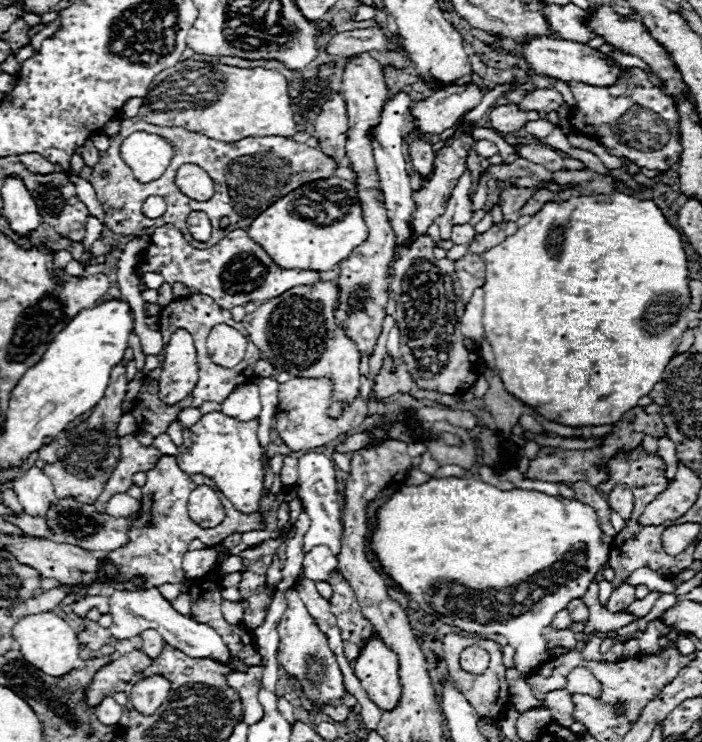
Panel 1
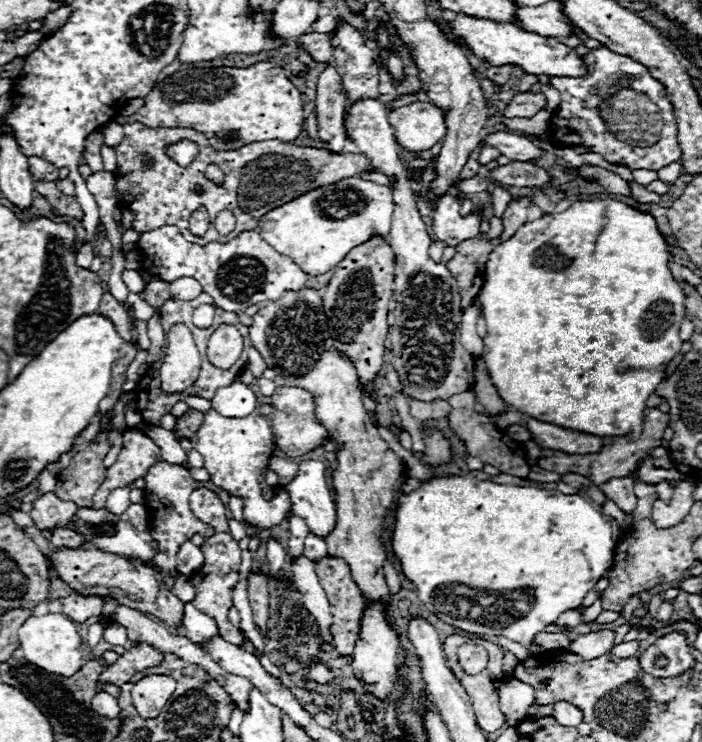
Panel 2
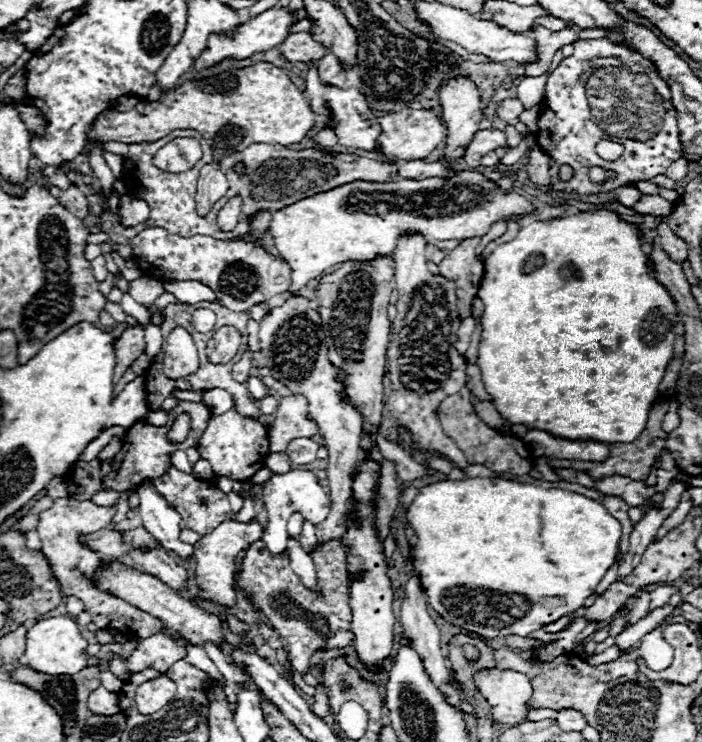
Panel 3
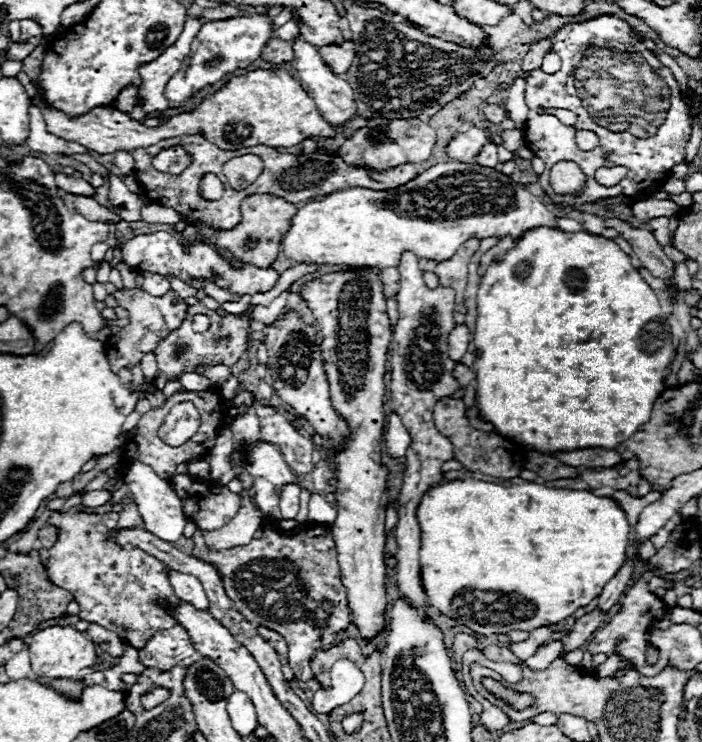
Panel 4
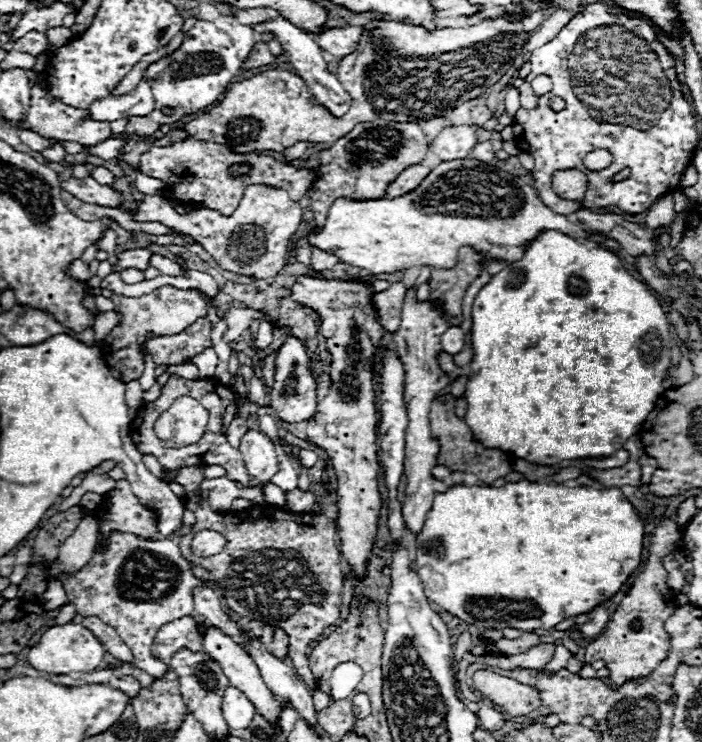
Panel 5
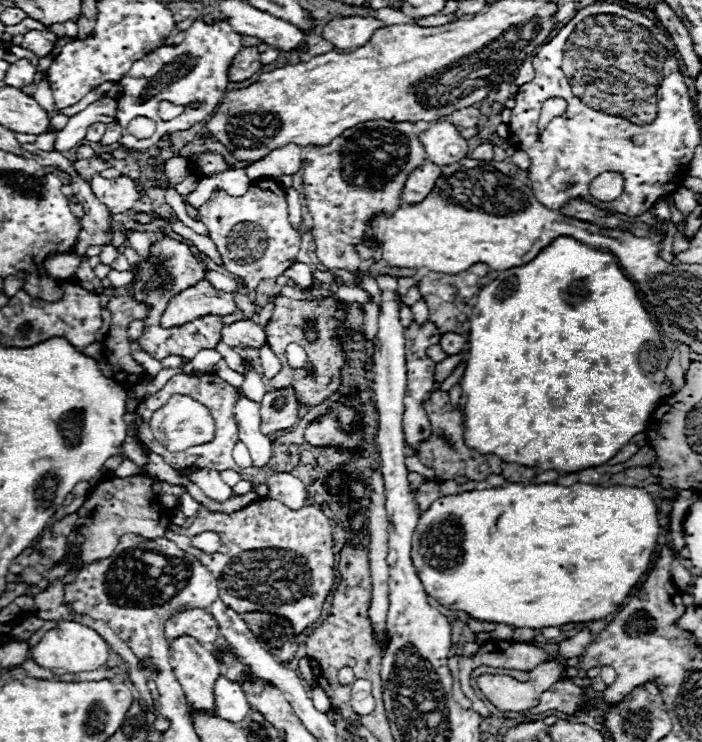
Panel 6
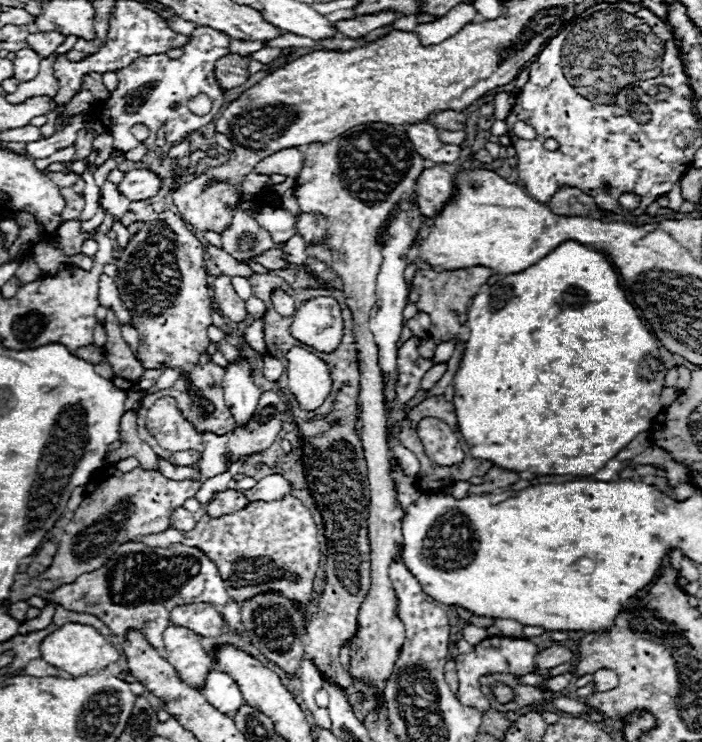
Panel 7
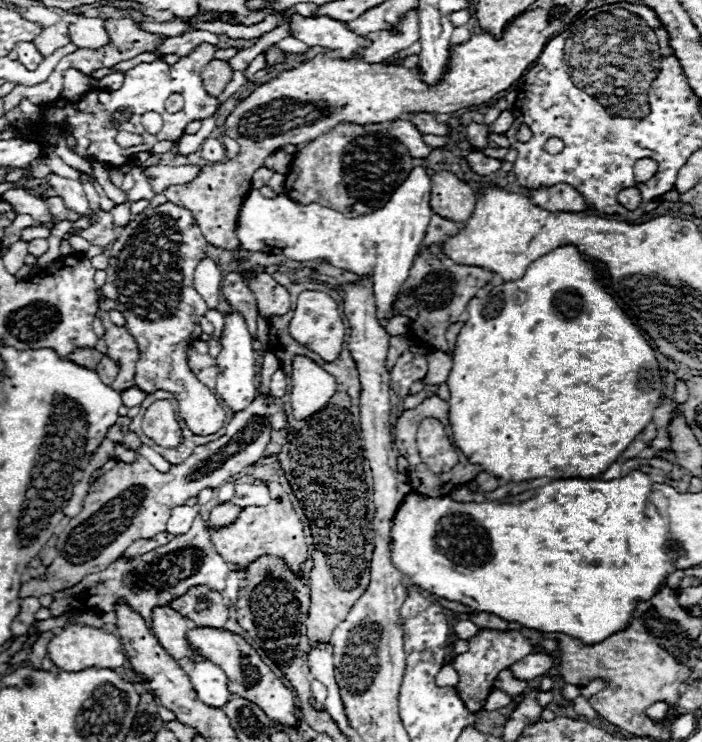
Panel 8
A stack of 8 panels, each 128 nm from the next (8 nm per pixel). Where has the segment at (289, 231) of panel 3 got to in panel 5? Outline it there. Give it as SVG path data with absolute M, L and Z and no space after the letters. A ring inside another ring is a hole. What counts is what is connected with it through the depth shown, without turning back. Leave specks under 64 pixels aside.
M466 158L462 162L440 162L416 190L400 198L380 198L366 202L350 202L338 198L328 210L324 230L320 234L312 232L308 240L312 246L336 254L344 264L364 268L370 274L392 274L412 266L456 268L458 250L462 246L472 246L476 252L488 256L490 260L516 262L524 256L526 244L530 244L544 230L556 230L572 238L590 236L578 224L568 222L566 216L552 212L538 198L538 192L520 176L508 174L498 166ZM262 320L260 328L258 328L258 334L256 334L256 346L266 350L266 348L270 348L272 340L274 340L274 326L270 322Z

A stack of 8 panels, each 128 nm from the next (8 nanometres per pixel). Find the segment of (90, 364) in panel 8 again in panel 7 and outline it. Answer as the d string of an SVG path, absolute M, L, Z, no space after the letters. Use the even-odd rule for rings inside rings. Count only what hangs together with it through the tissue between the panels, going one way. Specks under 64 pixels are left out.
M92 344L78 348L74 354L76 354L78 358L90 362L90 364L98 364L98 362L104 360L104 348L98 348L98 346L92 346Z

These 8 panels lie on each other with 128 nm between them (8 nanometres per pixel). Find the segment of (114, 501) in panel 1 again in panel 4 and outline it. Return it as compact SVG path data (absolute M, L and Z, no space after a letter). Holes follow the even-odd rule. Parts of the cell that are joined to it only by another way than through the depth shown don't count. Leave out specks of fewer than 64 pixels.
M94 490L94 492L86 492L84 496L82 496L82 504L86 504L86 506L90 506L90 508L96 508L96 506L102 506L102 504L106 504L108 500L110 500L110 492L106 492L106 490Z

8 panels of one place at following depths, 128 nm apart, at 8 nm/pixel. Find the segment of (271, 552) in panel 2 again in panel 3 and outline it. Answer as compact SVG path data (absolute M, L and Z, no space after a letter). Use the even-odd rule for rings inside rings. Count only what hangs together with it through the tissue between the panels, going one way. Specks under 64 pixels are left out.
M290 470L286 474L274 474L268 482L262 484L262 500L268 510L268 526L264 530L262 540L266 542L268 550L272 554L280 554L286 550L286 522L292 516L292 512L300 512L308 522L320 524L326 520L330 512L330 500L324 488L318 484L318 478L312 472L304 470Z

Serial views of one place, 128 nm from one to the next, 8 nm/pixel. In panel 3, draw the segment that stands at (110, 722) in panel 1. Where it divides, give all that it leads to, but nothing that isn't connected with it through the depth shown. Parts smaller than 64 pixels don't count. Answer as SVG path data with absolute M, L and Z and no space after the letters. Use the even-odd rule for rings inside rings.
M96 688L88 696L88 708L92 714L102 714L102 716L114 716L120 712L120 702L118 694L106 690L106 688Z

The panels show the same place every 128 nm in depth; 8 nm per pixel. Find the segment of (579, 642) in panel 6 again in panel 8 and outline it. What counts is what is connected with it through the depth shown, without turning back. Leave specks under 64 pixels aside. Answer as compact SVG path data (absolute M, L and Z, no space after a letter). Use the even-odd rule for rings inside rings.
M530 654L522 658L522 662L514 662L508 670L514 674L518 680L534 680L536 676L542 676L554 666L554 658L548 654Z

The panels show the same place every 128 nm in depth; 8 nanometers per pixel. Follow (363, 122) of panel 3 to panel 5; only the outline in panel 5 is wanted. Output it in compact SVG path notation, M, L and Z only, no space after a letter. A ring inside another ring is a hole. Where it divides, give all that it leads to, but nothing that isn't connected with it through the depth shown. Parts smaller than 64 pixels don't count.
M278 16L278 18L266 18L266 20L258 22L258 24L254 24L254 30L260 32L260 34L262 34L262 32L270 32L270 34L274 36L274 40L280 42L280 46L282 46L282 50L284 50L288 62L294 66L294 70L300 74L300 78L308 84L310 92L314 94L314 98L316 98L322 106L326 106L334 116L342 116L342 114L348 112L350 96L348 96L348 92L342 88L342 84L338 82L336 74L332 74L332 72L328 70L328 64L326 64L324 58L322 58L322 50L320 50L320 46L314 42L314 38L312 38L310 32L298 28L296 24L292 24L290 20L286 20L286 18L282 18L282 16Z

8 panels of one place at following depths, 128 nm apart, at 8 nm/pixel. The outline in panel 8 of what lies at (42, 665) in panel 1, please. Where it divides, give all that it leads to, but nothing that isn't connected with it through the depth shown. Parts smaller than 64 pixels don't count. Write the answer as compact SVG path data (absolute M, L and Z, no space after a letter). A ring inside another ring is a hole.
M66 626L58 636L54 636L48 644L48 658L66 672L80 672L90 666L98 668L120 668L126 662L126 654L122 648L120 638L116 638L110 632L104 632L102 628L92 626Z

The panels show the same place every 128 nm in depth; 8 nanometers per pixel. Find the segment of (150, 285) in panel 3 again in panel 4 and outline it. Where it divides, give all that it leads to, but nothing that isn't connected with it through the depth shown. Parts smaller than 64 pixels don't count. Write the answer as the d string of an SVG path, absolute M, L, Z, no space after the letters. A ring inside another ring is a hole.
M123 262L118 263L116 269L120 272L124 288L136 288L136 272Z

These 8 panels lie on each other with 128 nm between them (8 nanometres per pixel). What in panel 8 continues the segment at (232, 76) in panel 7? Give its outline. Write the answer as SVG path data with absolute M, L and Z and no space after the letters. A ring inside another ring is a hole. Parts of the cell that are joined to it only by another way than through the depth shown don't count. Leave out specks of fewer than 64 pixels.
M214 60L210 62L210 66L206 66L206 70L202 70L202 82L204 82L204 90L210 94L210 96L218 96L226 82L232 78L232 70L228 66L228 62L224 60Z

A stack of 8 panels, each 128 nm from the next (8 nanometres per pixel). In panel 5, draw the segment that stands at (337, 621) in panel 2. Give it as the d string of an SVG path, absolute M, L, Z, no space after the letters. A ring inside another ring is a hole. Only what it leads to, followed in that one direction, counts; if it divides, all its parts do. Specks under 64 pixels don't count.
M190 498L196 524L186 536L180 536L180 552L190 562L210 570L218 588L224 592L226 606L248 620L262 620L280 626L290 636L290 660L296 674L308 688L316 690L316 680L306 660L306 648L324 628L340 618L342 556L334 520L326 514L292 514L274 506L252 506L246 514L214 512L204 498ZM202 528L212 528L228 538L224 550L216 556L200 558L190 550L190 542Z

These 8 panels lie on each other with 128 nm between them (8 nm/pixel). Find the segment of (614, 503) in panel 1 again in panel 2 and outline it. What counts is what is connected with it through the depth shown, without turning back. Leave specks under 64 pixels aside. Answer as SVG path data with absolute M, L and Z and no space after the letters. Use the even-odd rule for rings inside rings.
M610 478L600 486L600 490L606 494L608 500L616 502L618 508L626 514L630 514L636 508L636 496L634 496L634 478Z

